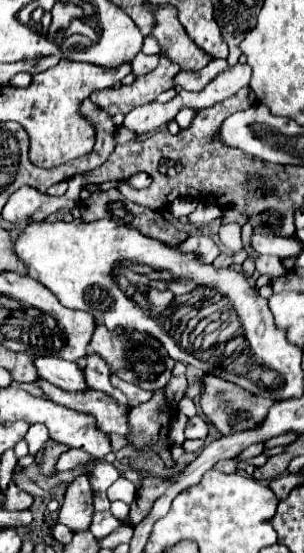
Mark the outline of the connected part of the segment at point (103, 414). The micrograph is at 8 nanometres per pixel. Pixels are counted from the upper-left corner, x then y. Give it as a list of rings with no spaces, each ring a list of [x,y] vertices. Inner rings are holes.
[[[38,379],[36,385],[54,403],[60,403],[78,413],[88,413],[88,415],[96,417],[96,427],[104,435],[112,435],[112,433],[126,435],[128,433],[128,409],[130,407],[118,405],[112,397],[108,397],[100,391],[90,391],[90,389],[84,393],[68,393],[68,391],[62,391],[62,389],[50,385],[44,379]]]

